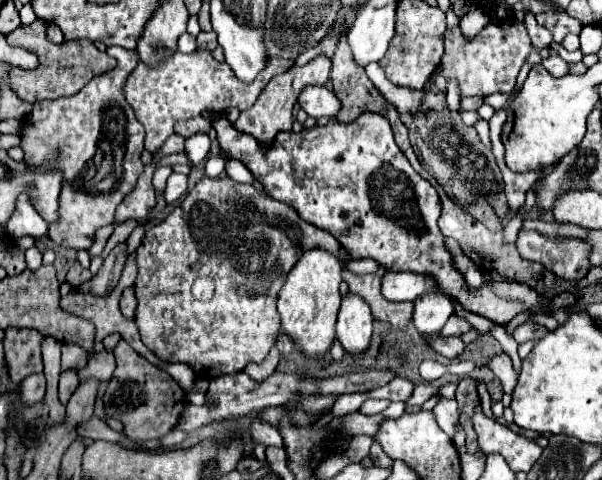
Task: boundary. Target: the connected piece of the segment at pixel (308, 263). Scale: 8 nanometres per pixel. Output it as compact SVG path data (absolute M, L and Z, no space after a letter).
M308 249L298 263L294 265L294 269L288 273L284 287L278 293L278 313L282 319L282 327L288 331L288 335L292 337L292 341L296 343L296 347L308 355L322 355L330 349L334 337L336 337L336 315L340 309L340 281L342 281L342 263L336 259L334 253L326 251L326 249Z

